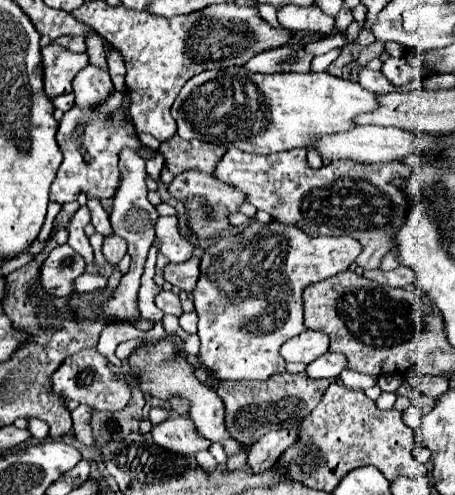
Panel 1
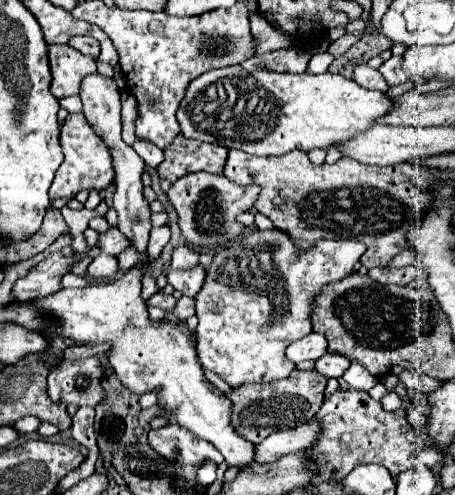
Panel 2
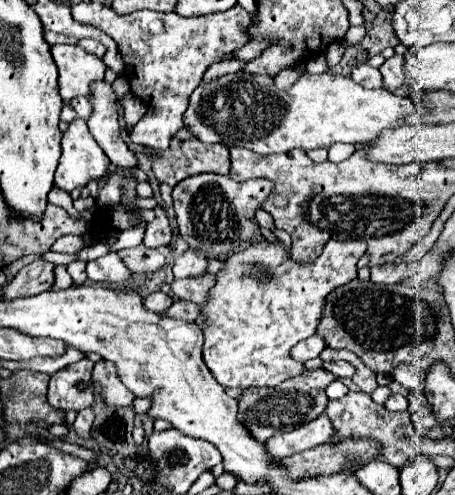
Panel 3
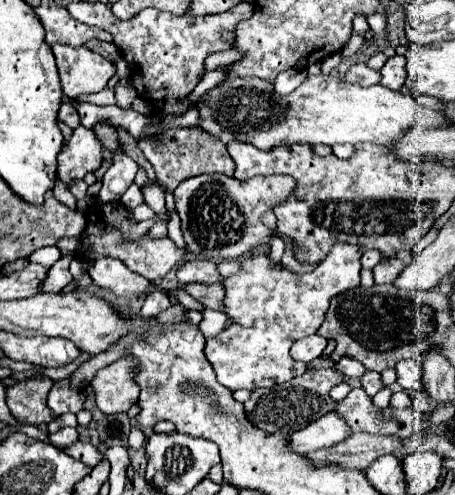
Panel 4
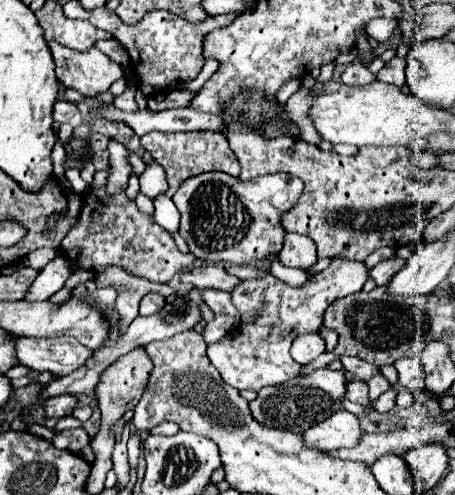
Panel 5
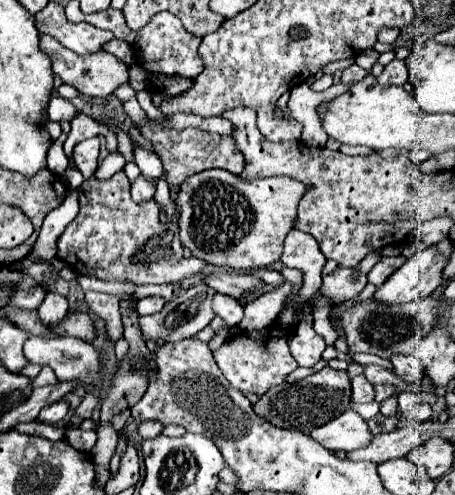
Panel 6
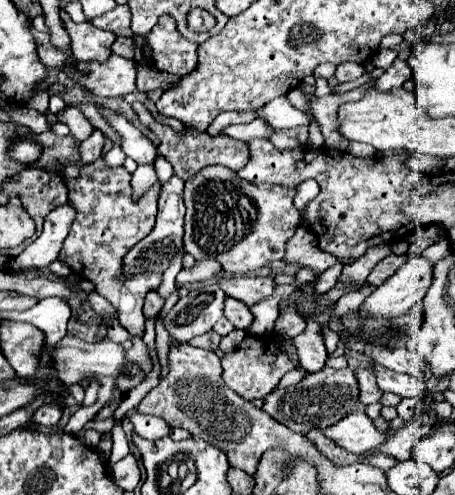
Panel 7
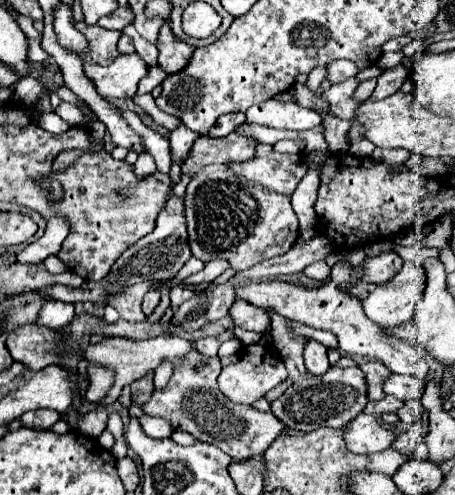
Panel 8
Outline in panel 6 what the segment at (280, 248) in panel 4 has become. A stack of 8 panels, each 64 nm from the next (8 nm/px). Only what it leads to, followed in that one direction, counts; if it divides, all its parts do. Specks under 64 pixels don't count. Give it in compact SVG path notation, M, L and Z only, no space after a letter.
M283 267L280 270L280 273L283 274L286 281L293 283L294 285L293 293L294 294L298 293L298 290L302 284L303 274L299 270L287 268L287 267Z

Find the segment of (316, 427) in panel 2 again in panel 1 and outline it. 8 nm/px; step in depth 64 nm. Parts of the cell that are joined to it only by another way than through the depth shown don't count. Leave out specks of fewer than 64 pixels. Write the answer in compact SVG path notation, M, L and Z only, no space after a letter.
M300 428L290 430L276 430L264 434L256 444L250 446L248 464L254 472L262 472L272 468L280 460L280 456L300 440Z

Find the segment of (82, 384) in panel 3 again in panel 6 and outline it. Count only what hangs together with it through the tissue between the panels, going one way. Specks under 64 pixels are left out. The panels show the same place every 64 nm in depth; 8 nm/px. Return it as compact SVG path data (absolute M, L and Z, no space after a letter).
M58 400L56 404L50 404L48 408L44 408L38 416L40 422L46 422L46 424L56 424L60 422L68 412L68 402L66 400Z

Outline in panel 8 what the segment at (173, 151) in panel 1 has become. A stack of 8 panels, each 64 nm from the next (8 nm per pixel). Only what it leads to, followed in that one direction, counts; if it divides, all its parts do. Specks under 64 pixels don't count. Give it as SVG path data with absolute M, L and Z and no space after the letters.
M230 132L228 136L222 138L212 138L212 136L202 136L194 142L190 156L182 162L182 172L186 174L196 174L202 166L206 164L216 164L216 162L244 162L256 156L256 146L258 142L254 138L242 136L238 132Z

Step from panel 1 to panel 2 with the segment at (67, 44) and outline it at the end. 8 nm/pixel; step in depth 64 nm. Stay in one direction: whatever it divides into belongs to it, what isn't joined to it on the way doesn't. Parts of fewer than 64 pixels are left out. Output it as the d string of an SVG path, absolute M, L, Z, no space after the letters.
M74 36L70 40L70 46L76 46L82 54L90 54L94 58L98 58L100 54L100 44L92 36Z

